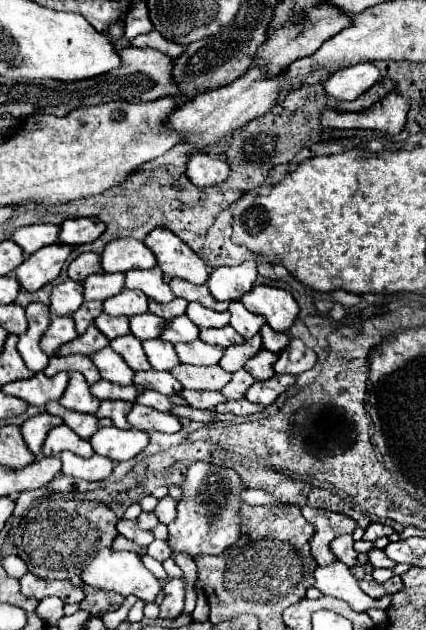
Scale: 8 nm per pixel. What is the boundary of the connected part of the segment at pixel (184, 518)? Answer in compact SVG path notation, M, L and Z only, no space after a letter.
M195 462L187 468L181 484L181 500L177 502L177 518L169 524L167 544L173 554L189 554L197 558L201 554L221 554L225 548L241 538L241 492L245 484L233 468L217 464Z

